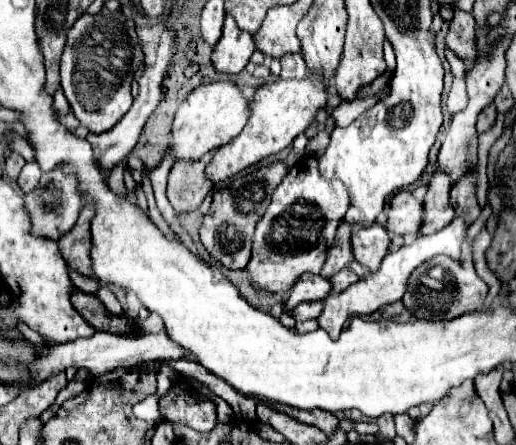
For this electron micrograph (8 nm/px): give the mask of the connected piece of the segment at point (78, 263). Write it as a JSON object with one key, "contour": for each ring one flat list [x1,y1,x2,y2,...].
{"contour":[[83,206,79,220,75,222,75,226,57,240,59,244,59,252,65,258,67,266,83,276,91,276,91,258,89,258,89,250,91,250,91,232,89,232,89,224,93,218,93,208]]}

